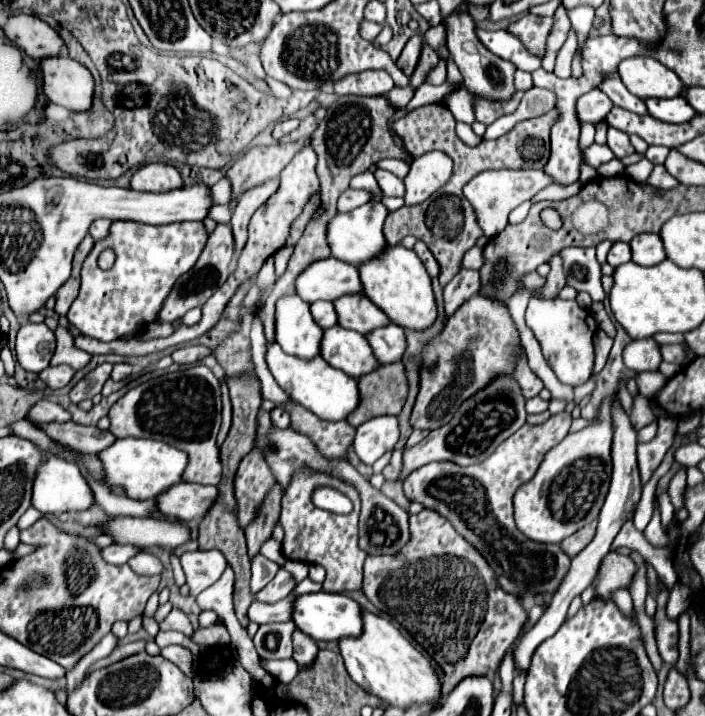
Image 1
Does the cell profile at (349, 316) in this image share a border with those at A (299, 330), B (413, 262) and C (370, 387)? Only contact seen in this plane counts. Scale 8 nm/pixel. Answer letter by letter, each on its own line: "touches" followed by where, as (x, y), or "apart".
A: apart
B: touches (376, 306)
C: apart

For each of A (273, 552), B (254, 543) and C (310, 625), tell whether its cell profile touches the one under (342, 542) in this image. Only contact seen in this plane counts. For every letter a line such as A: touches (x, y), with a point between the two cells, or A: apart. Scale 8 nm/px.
A: touches (283, 552)
B: touches (280, 508)
C: touches (332, 592)

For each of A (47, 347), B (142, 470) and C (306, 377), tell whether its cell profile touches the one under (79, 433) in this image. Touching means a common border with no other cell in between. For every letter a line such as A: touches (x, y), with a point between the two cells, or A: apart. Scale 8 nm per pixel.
A: apart
B: touches (106, 447)
C: apart

